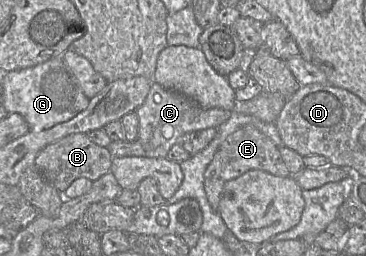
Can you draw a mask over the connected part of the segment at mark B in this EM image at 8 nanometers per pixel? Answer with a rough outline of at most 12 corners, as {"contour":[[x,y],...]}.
{"contour":[[85,133],[44,147],[35,166],[63,194],[108,173],[107,147]]}

